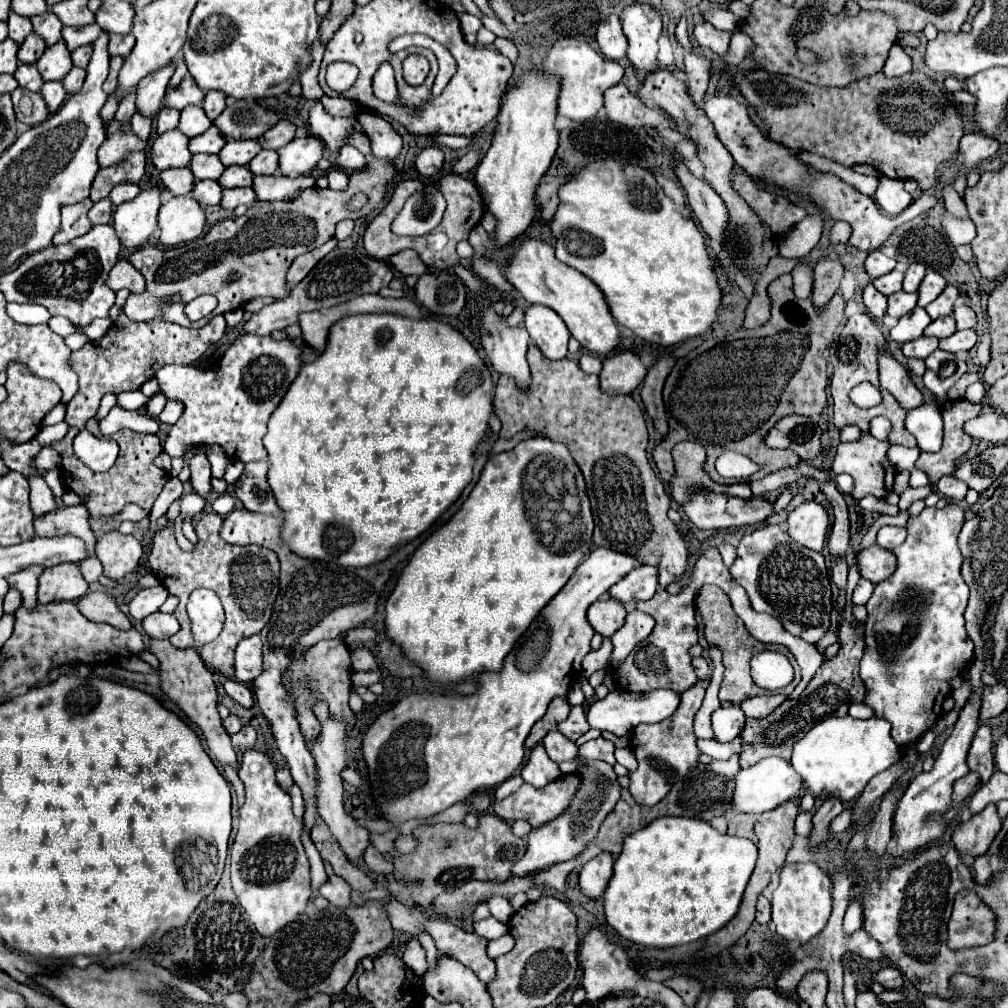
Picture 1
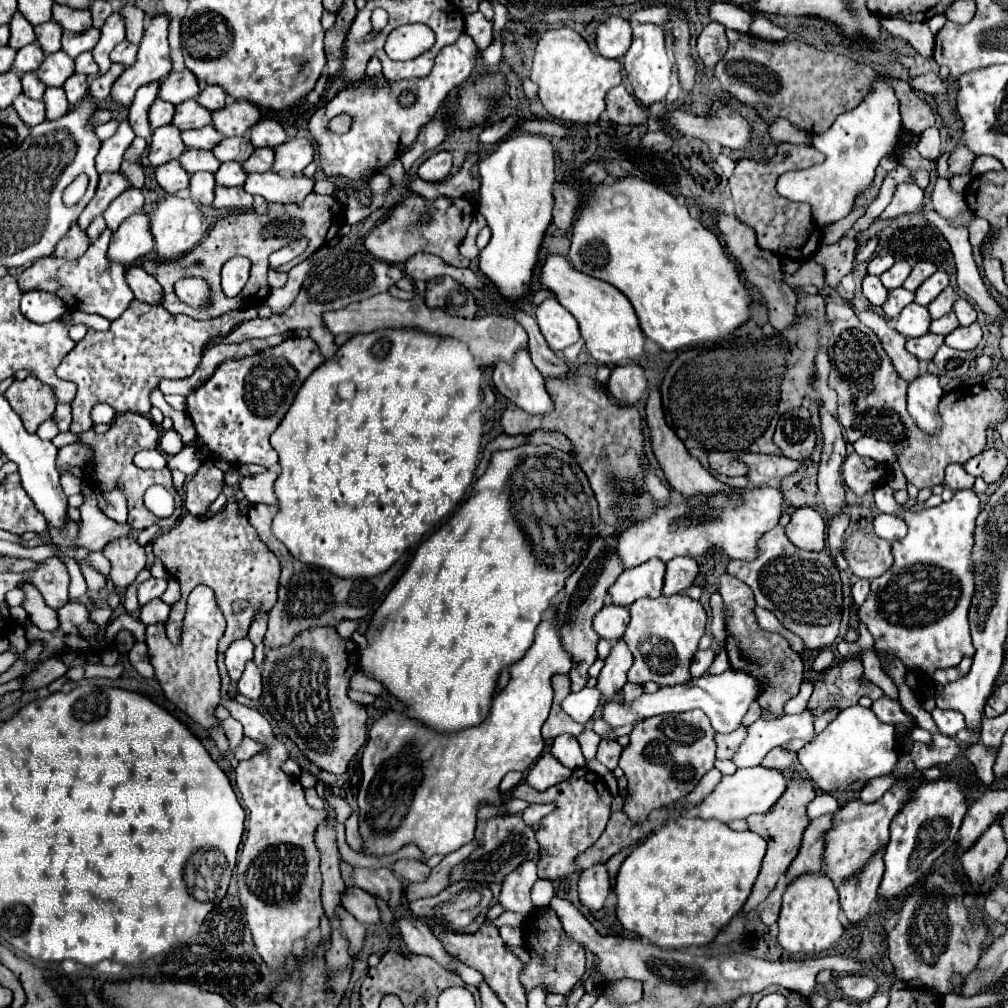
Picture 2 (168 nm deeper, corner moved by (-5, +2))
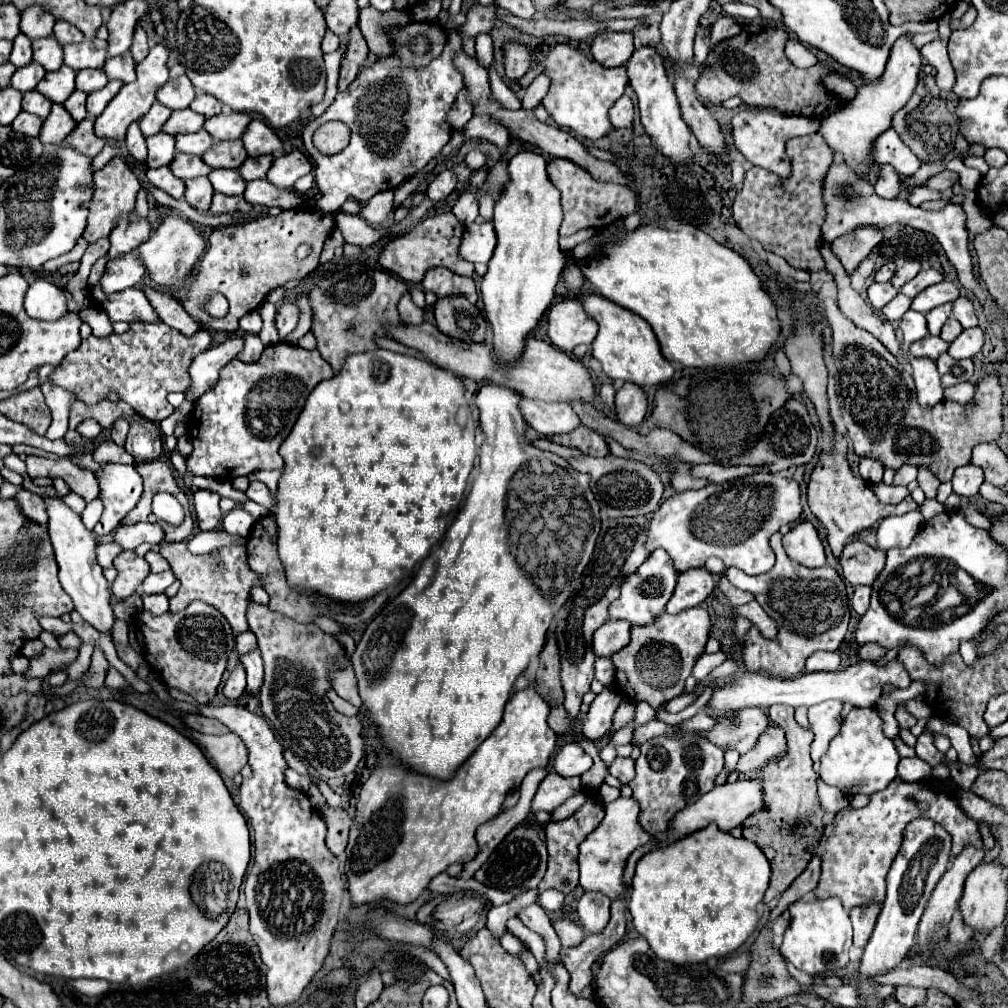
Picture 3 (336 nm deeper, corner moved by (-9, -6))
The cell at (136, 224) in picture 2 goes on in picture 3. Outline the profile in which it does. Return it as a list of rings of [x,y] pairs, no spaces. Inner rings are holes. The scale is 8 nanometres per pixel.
[[[134,249],[118,259],[108,261],[106,273],[102,277],[102,289],[108,293],[116,293],[128,287],[136,287],[144,273],[146,269],[142,267],[142,261],[138,259],[138,253]]]

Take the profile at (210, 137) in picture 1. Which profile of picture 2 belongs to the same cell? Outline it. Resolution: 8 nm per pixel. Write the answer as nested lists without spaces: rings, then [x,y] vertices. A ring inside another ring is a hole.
[[[212,125],[200,127],[200,129],[190,129],[182,133],[182,143],[186,147],[196,147],[196,149],[212,149],[224,139],[222,133],[218,133]]]

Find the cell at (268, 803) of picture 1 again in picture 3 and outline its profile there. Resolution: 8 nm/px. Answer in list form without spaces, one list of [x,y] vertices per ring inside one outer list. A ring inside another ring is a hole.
[[[204,705],[200,709],[202,715],[218,719],[230,731],[240,735],[240,739],[250,751],[252,777],[244,779],[240,785],[240,809],[254,829],[254,861],[246,873],[244,895],[250,913],[250,933],[258,943],[264,965],[268,967],[268,999],[272,1005],[290,1005],[300,999],[302,991],[310,985],[312,977],[318,973],[324,957],[330,951],[330,939],[338,923],[340,901],[346,891],[346,883],[338,869],[338,859],[324,843],[326,821],[320,813],[312,809],[306,793],[288,787],[284,781],[284,771],[288,769],[288,763],[284,759],[284,747],[276,741],[268,721],[240,705]]]

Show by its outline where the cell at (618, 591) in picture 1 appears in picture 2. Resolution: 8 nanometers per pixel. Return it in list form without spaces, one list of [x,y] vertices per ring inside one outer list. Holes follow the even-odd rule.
[[[648,559],[630,571],[624,571],[618,581],[608,589],[614,605],[632,605],[642,597],[660,597],[666,565],[660,559]]]

